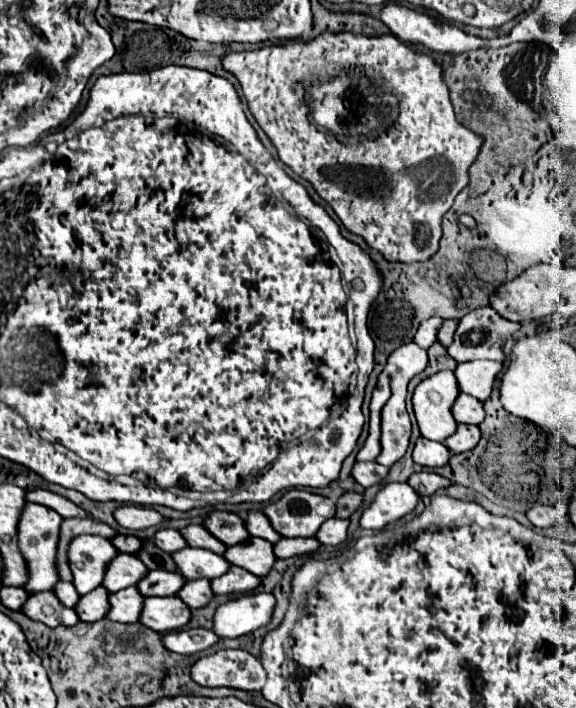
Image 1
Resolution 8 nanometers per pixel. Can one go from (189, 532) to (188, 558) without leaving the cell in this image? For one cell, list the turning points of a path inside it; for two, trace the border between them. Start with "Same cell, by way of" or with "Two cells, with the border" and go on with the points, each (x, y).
Two cells, with the border (188, 546), (206, 549), (209, 551), (213, 551), (213, 553), (224, 555)

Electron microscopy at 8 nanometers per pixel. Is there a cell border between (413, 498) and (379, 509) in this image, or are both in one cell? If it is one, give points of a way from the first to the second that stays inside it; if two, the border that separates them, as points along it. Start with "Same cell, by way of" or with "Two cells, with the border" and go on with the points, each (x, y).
Same cell, by way of (397, 508)

